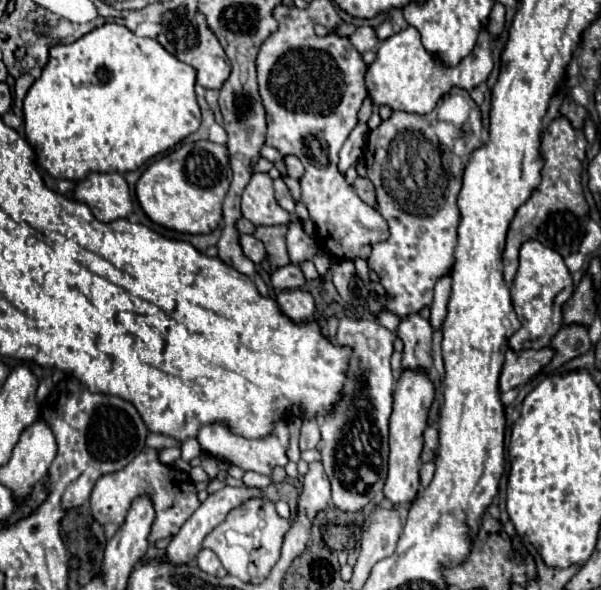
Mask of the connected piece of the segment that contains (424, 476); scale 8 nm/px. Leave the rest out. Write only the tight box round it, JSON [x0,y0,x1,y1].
[419,462,435,490]

